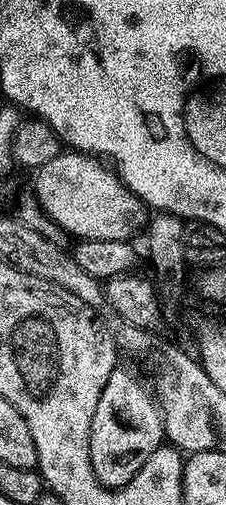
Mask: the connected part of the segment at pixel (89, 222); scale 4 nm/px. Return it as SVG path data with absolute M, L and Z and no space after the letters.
M59 152L55 158L48 160L40 167L37 167L36 174L38 174L38 179L32 183L32 189L37 197L38 204L41 210L50 219L51 223L55 227L60 226L64 230L68 230L72 234L76 234L76 238L80 240L104 240L105 242L124 242L133 239L134 233L138 229L145 227L148 222L148 210L144 205L142 199L138 198L128 187L122 184L122 179L118 177L117 173L105 161L99 160L97 157L91 156L89 154L83 154L81 152Z

